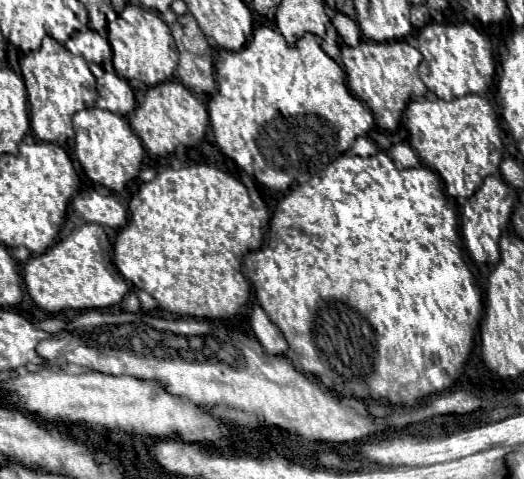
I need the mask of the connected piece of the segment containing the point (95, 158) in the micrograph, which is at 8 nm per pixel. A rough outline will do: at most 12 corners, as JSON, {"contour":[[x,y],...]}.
{"contour":[[73,116],[75,156],[113,192],[137,178],[143,144],[123,116]]}

